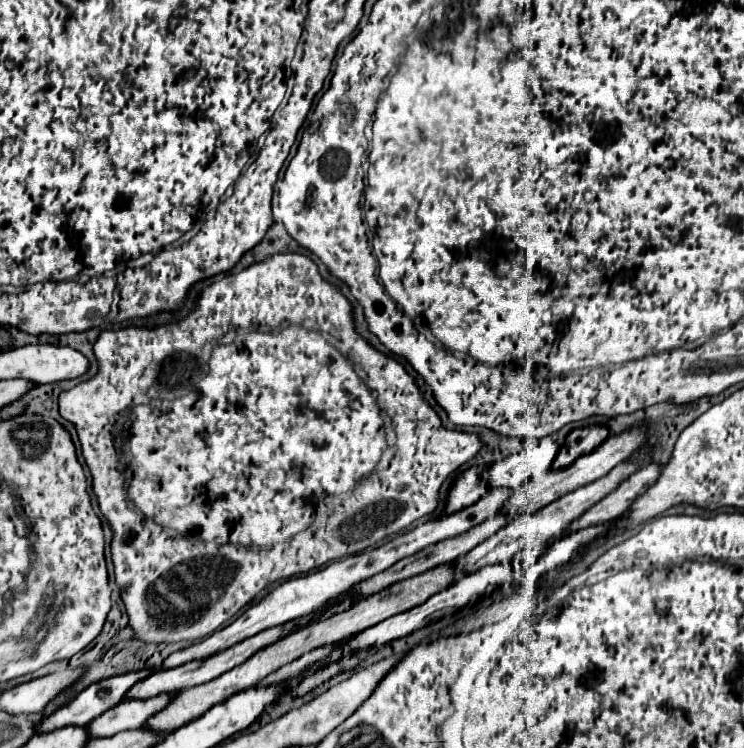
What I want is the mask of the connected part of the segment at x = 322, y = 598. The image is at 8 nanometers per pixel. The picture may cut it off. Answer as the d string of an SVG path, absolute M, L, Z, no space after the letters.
M489 489L477 503L461 509L459 513L453 513L449 517L439 517L439 519L433 519L433 521L427 521L423 525L417 525L415 529L407 531L407 533L401 533L397 535L393 541L377 547L377 549L367 549L363 553L357 553L357 555L351 555L351 557L345 557L341 561L335 561L331 565L327 565L325 569L321 571L315 571L311 575L303 575L303 577L295 577L295 579L289 579L285 583L281 583L279 587L275 587L271 593L267 593L259 603L251 605L239 619L235 619L231 625L219 629L217 633L209 635L207 639L201 639L199 643L191 645L191 647L185 647L181 651L175 651L171 653L165 661L163 661L163 667L165 669L171 669L171 667L177 667L177 665L183 665L187 661L193 661L193 659L201 659L201 657L211 657L213 653L217 651L223 651L223 649L229 649L231 645L237 645L241 643L243 639L247 637L253 637L257 633L261 633L263 629L269 629L269 627L275 627L275 625L283 625L285 621L293 621L297 617L303 617L305 613L311 613L313 609L317 609L317 605L323 605L325 601L337 597L337 593L343 593L345 589L349 589L349 585L357 583L357 581L363 581L363 579L369 579L385 569L389 569L391 565L395 565L397 561L401 561L403 557L409 557L429 545L435 545L437 541L443 541L443 539L449 539L449 537L457 537L465 531L469 531L471 527L479 525L481 521L485 521L487 517L493 517L497 513L497 509L503 505L503 501L511 495L511 489Z

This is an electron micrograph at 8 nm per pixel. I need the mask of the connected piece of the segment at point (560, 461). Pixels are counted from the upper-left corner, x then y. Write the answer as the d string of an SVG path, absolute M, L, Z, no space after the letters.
M597 425L573 429L567 435L565 443L561 445L561 449L559 449L551 469L565 469L565 467L569 467L575 459L595 451L607 437L609 437L609 433L605 433L605 429L597 427Z

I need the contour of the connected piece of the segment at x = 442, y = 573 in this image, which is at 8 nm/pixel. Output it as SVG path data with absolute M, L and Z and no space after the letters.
M441 565L437 569L431 569L429 573L421 573L417 577L411 577L411 579L405 579L405 581L399 581L395 585L391 585L389 589L385 589L385 593L375 593L373 597L369 597L369 601L357 601L353 607L349 607L347 611L343 613L335 613L323 621L317 621L305 629L299 629L299 633L291 633L289 637L277 641L275 645L269 645L265 649L261 649L261 653L255 653L253 657L249 657L249 661L245 661L245 665L239 665L227 673L223 673L221 677L213 679L213 681L207 681L203 685L195 685L195 687L189 687L185 689L185 693L177 693L173 697L173 701L163 709L159 711L157 715L153 715L147 725L153 725L153 729L169 729L169 731L175 731L183 725L187 725L189 721L201 717L209 707L221 703L221 701L227 701L231 695L235 695L237 691L243 691L243 689L249 689L249 687L255 687L259 681L263 681L267 675L275 673L281 665L287 665L295 659L299 659L301 655L317 649L317 647L323 647L323 645L331 645L331 643L337 643L337 641L343 641L347 637L353 637L397 613L403 613L403 611L409 611L421 603L425 603L431 595L439 593L441 589L447 589L453 581L457 579L457 571L453 569L453 565Z

